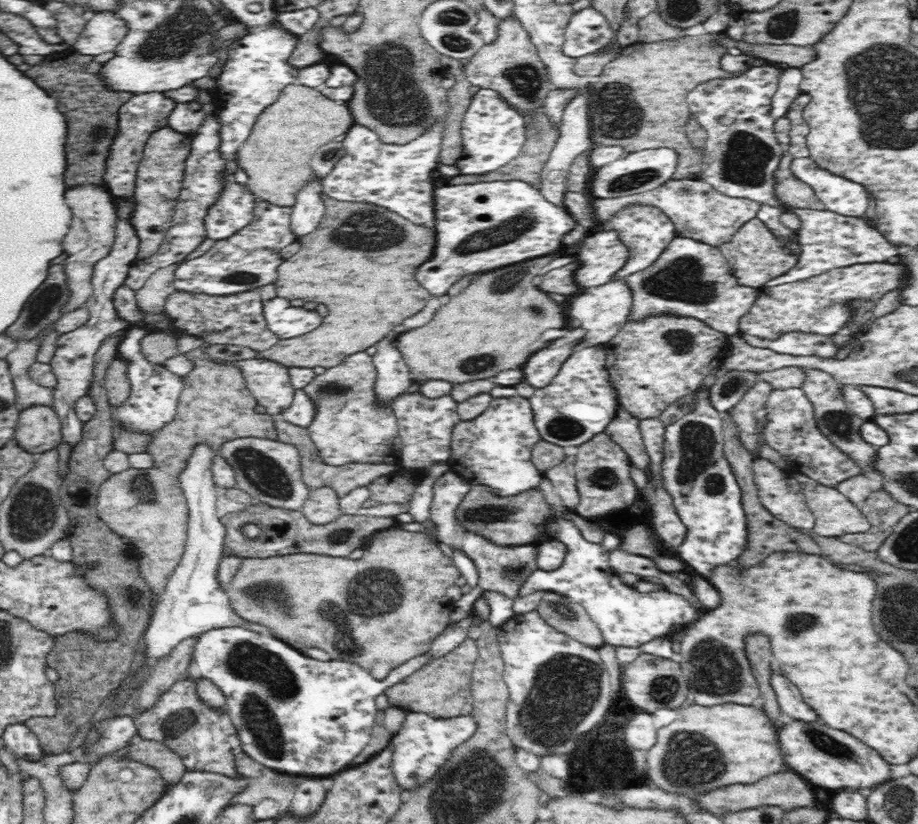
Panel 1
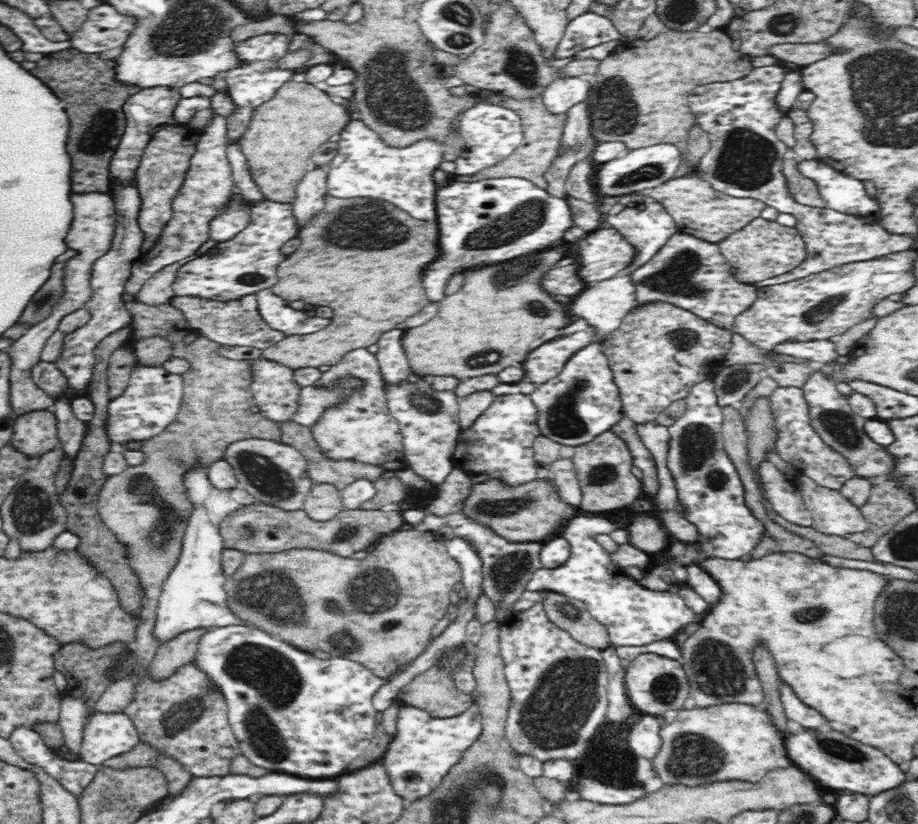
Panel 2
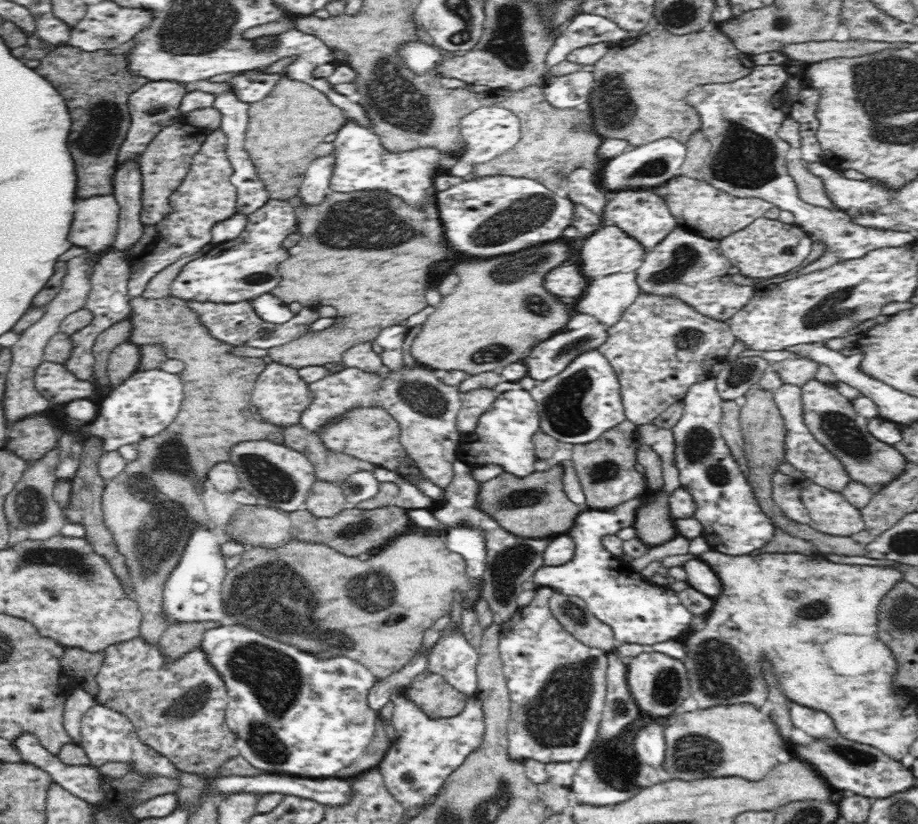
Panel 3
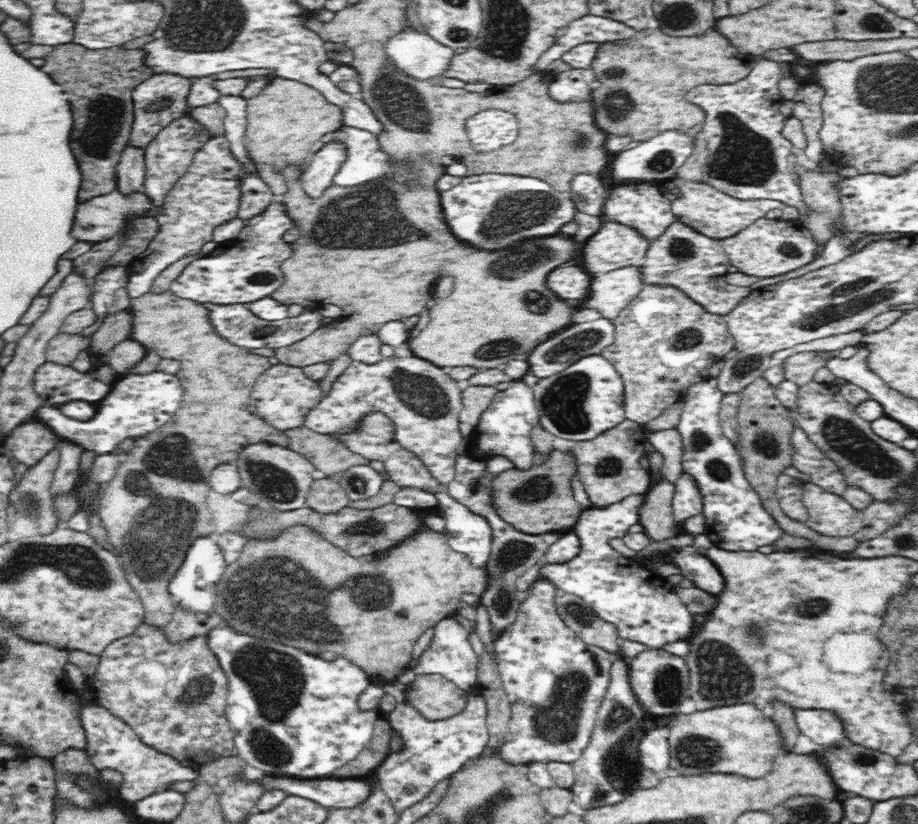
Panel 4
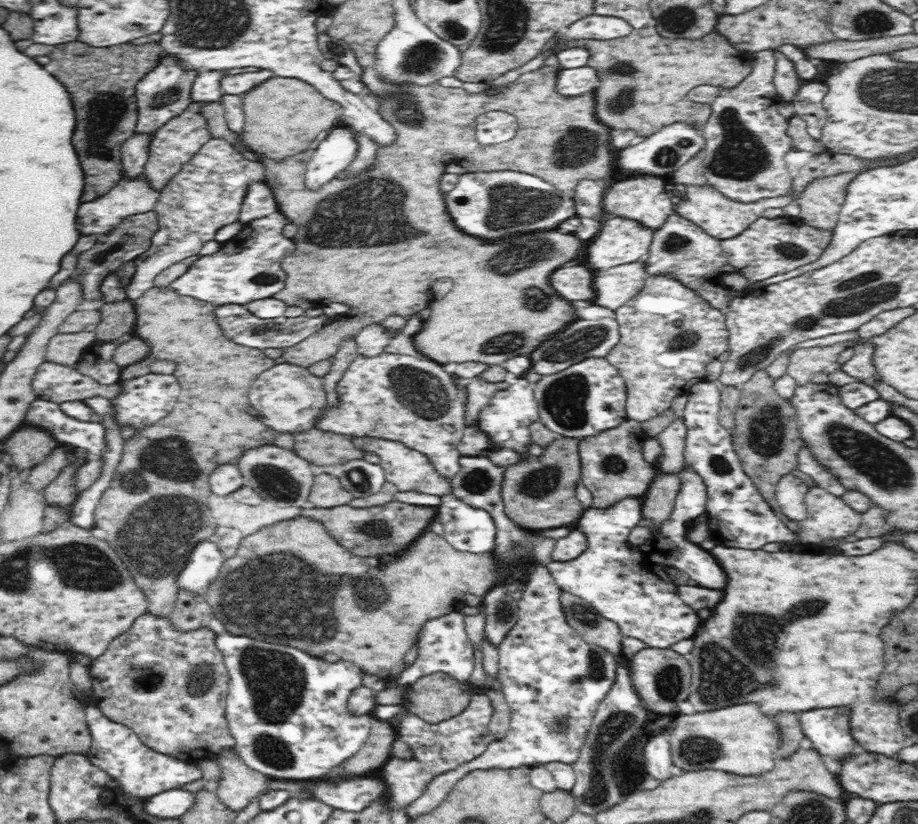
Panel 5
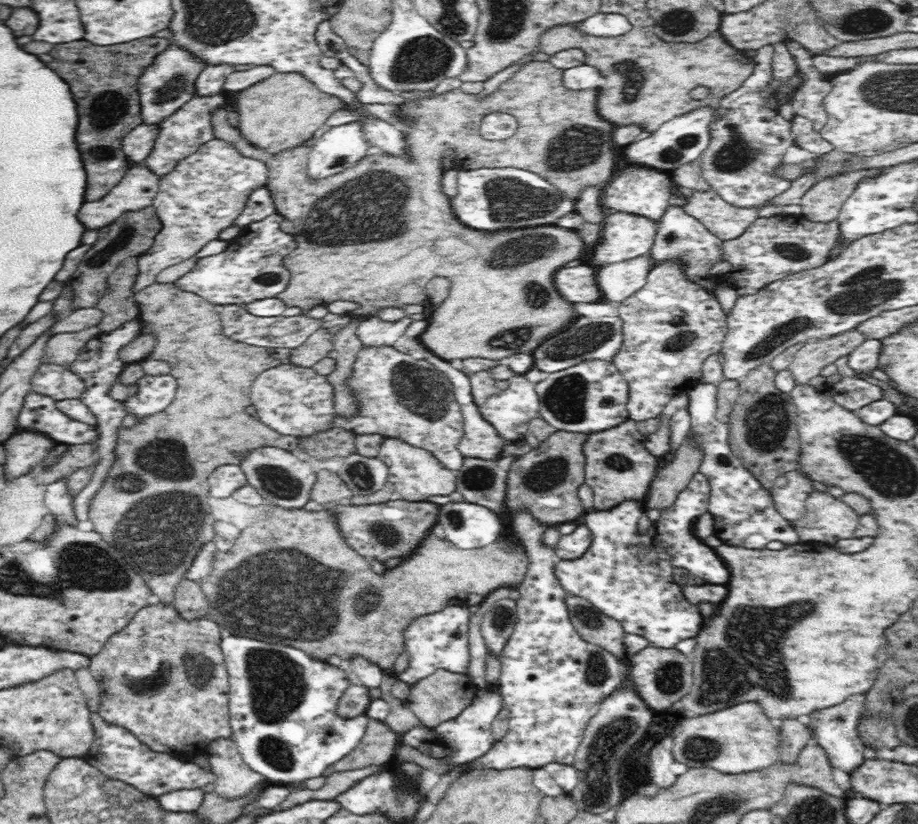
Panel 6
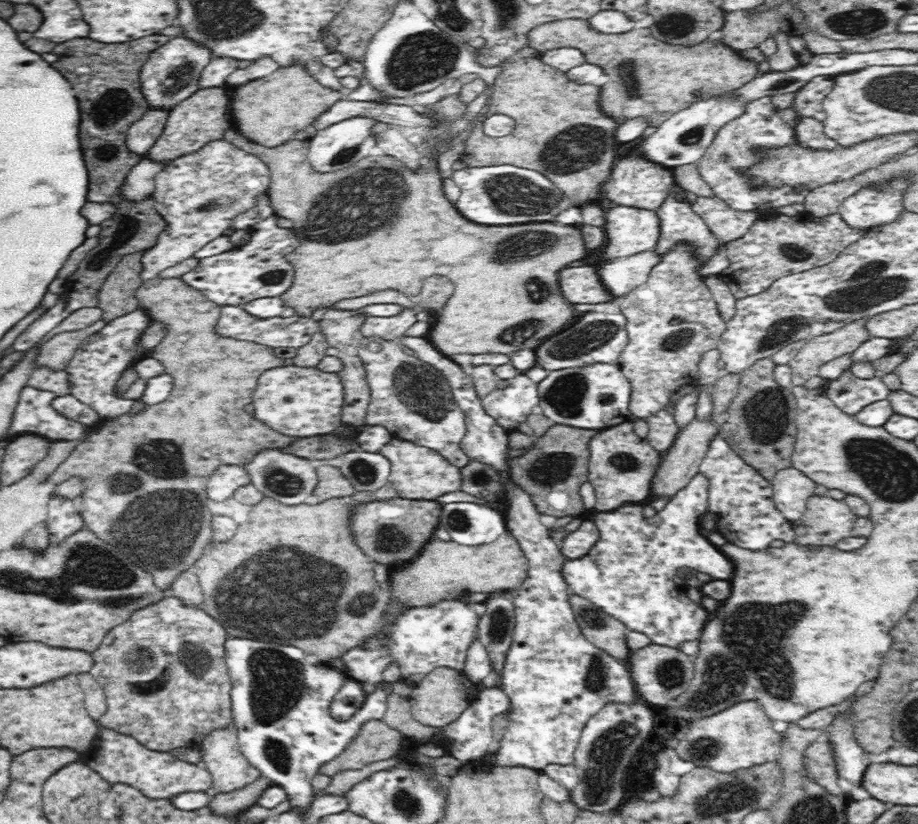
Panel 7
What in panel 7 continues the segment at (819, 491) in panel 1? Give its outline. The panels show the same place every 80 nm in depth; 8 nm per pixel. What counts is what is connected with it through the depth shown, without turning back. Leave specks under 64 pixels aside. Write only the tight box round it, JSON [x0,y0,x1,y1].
[792,495,857,547]

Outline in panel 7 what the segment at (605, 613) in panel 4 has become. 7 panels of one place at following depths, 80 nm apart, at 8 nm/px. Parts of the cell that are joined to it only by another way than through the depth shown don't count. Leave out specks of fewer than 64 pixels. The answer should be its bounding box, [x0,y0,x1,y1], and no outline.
[562,473,732,648]

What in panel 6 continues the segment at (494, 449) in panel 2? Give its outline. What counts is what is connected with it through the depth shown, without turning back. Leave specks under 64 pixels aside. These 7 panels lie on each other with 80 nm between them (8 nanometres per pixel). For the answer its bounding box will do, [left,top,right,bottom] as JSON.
[479,375,539,440]

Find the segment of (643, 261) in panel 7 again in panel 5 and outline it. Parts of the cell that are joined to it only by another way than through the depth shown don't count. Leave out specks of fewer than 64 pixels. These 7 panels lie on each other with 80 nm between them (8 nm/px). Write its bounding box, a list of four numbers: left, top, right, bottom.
[593,262,648,310]

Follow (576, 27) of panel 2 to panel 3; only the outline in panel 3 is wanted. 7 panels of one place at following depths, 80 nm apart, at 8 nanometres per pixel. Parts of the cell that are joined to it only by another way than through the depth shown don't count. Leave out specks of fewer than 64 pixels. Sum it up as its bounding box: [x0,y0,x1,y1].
[544,14,636,66]

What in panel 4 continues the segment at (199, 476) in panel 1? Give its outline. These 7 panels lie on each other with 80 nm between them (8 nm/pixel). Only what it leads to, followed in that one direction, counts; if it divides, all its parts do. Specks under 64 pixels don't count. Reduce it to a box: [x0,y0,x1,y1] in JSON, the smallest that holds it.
[167,536,227,612]

